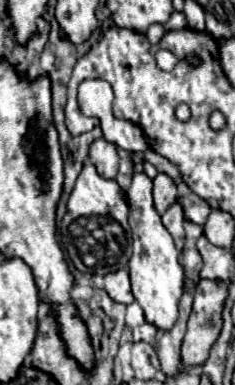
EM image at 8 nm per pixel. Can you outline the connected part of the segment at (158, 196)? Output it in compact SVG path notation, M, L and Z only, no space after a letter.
M157 174L157 178L153 180L153 200L159 214L163 214L171 204L177 202L177 186L169 176Z

